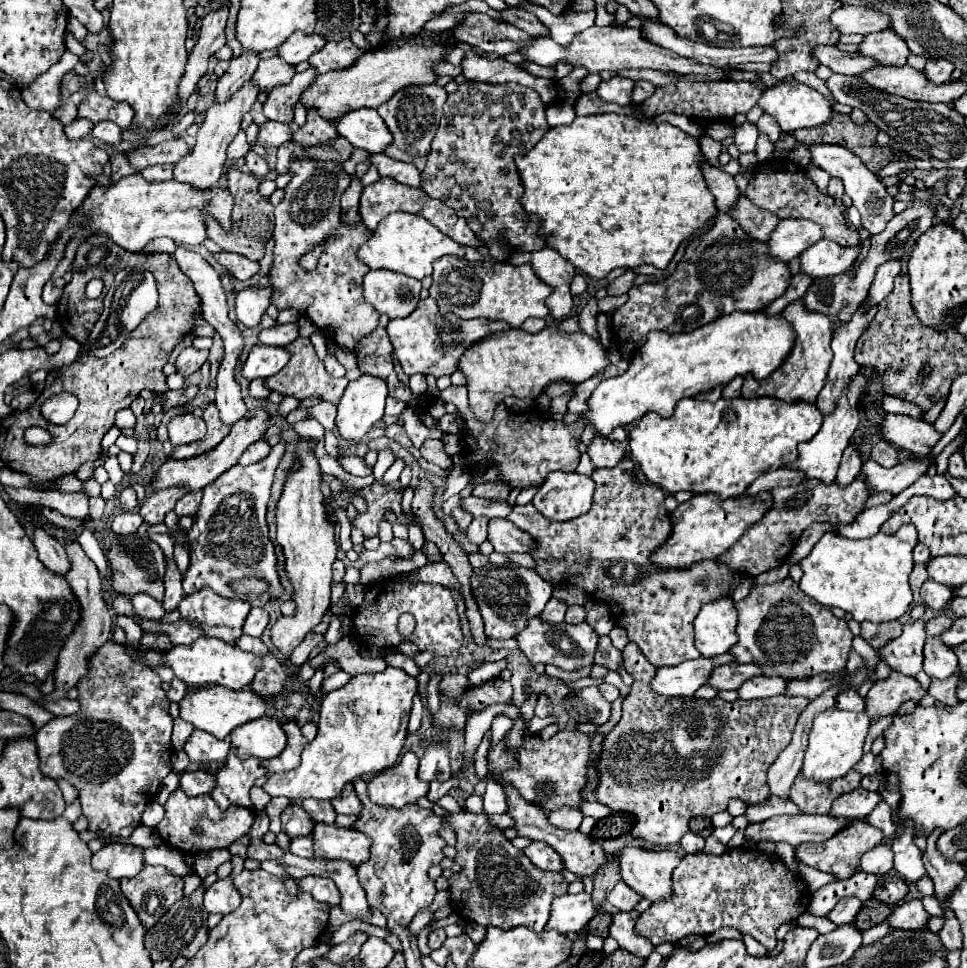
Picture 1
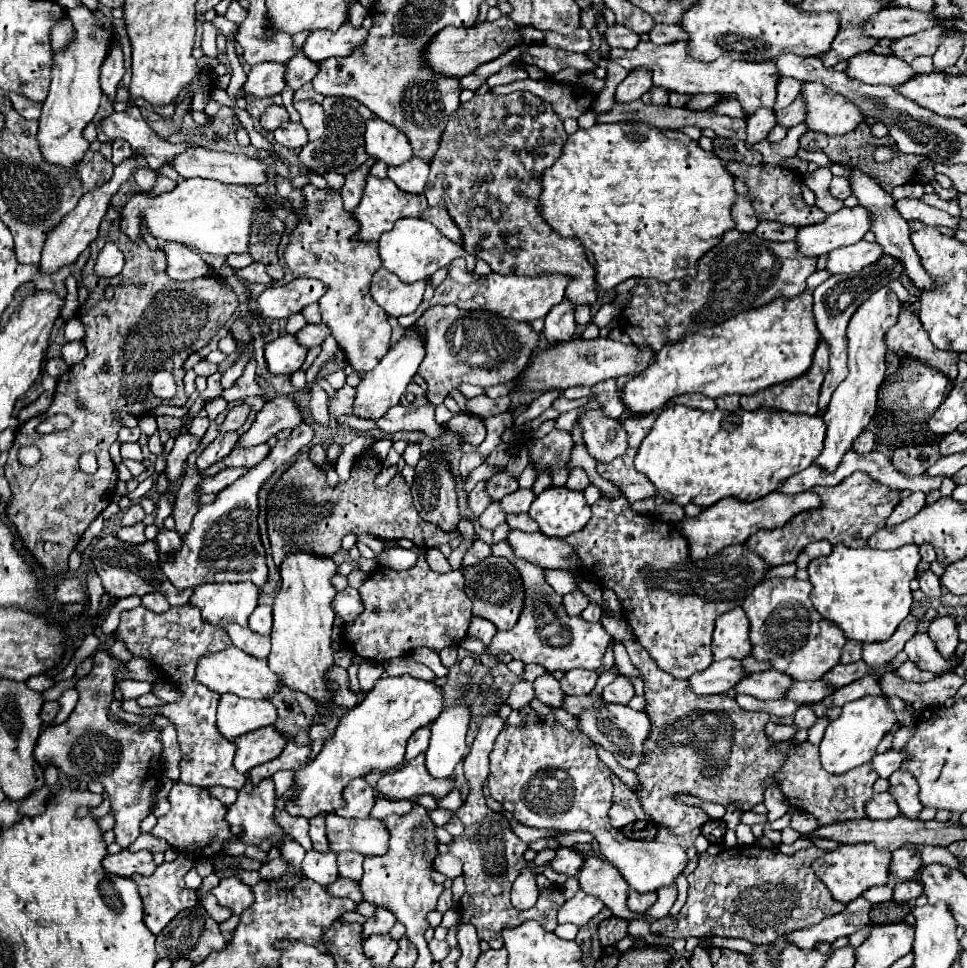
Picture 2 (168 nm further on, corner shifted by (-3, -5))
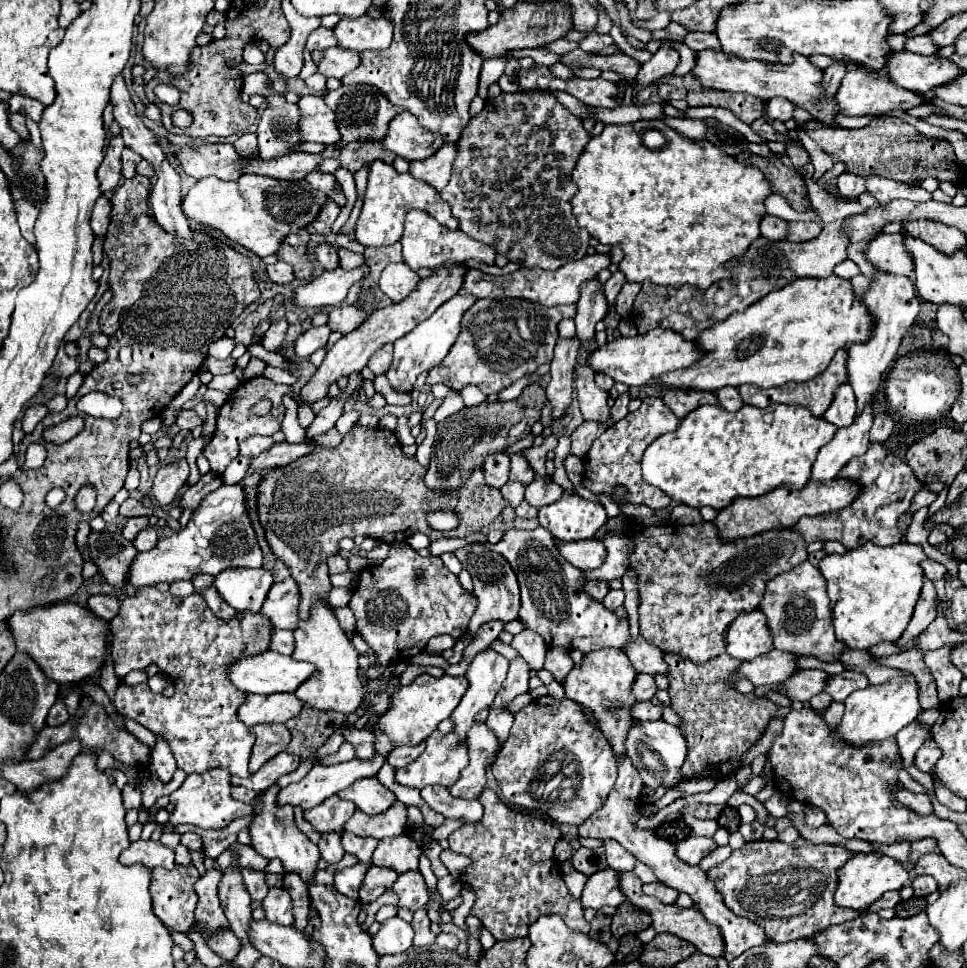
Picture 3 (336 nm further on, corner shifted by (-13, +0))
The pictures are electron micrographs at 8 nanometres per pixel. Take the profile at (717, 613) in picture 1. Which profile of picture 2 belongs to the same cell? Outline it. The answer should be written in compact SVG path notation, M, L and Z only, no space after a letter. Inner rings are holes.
M736 606L730 612L724 612L716 620L716 630L712 640L714 660L724 660L724 658L742 660L750 656L752 644L748 632L750 632L750 620L740 606Z

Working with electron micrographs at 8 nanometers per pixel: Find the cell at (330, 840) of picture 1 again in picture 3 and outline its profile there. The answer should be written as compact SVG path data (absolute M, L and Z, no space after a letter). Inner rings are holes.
M396 801L386 813L380 815L364 815L358 809L346 821L344 831L354 833L358 837L374 837L374 839L386 839L386 837L398 837L406 829L406 805Z

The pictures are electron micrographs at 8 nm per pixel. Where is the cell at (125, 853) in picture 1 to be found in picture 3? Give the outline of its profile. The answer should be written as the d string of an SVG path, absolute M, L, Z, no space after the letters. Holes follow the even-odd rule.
M136 841L132 843L128 849L122 851L120 855L120 863L122 865L136 865L142 863L146 867L164 867L164 869L172 869L174 867L174 851L164 847L158 841Z

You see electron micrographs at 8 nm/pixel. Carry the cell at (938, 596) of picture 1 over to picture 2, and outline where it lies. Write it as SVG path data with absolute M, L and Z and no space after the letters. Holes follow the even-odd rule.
M932 570L926 572L918 572L918 582L920 582L920 590L926 594L926 598L936 598L940 596L940 580Z

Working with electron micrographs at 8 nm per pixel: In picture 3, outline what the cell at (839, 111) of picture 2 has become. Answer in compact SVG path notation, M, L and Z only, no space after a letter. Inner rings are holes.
M850 69L844 79L840 81L840 87L836 91L836 103L838 103L838 111L840 115L848 115L848 117L862 117L862 115L882 115L888 111L896 111L896 109L910 109L914 105L922 103L922 97L914 91L906 91L902 87L896 87L890 83L890 79L884 73L862 73L862 71L854 71Z

